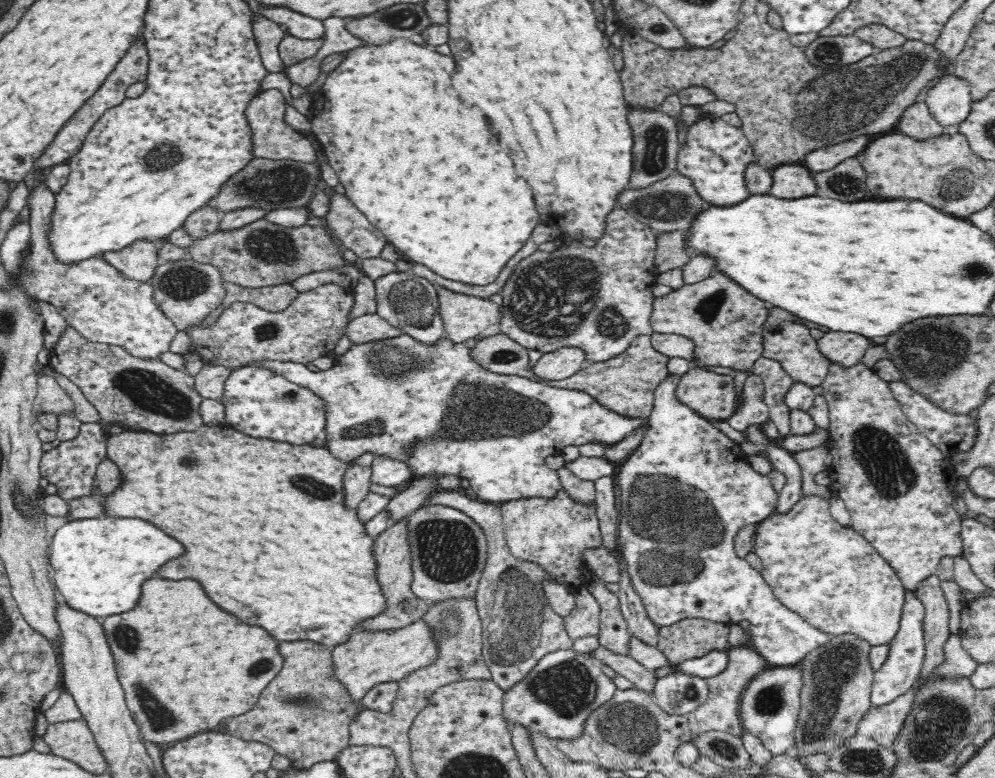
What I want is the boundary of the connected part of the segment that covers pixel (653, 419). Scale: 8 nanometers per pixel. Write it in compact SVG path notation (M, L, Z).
M669 358L667 362L667 371L669 375L663 378L653 392L653 407L651 413L647 416L649 419L649 428L646 430L646 438L642 444L636 448L635 452L630 454L624 461L618 465L615 475L618 487L618 505L619 505L619 526L617 534L618 548L624 560L625 571L631 578L634 590L640 595L642 604L646 609L648 618L658 627L672 626L674 622L680 622L684 618L702 618L716 623L739 623L747 620L752 623L752 646L768 661L770 666L792 666L798 665L809 652L830 642L831 635L812 627L806 620L802 619L793 610L784 606L763 579L761 573L754 570L752 566L746 563L746 560L738 558L734 552L734 536L736 532L742 530L746 524L757 525L766 518L775 513L777 499L779 494L774 491L770 479L767 475L760 474L748 466L747 455L744 454L744 446L740 445L726 437L722 431L718 431L710 420L705 419L698 411L694 411L686 403L680 402L676 397L678 381L681 375L689 371L692 365L683 358Z

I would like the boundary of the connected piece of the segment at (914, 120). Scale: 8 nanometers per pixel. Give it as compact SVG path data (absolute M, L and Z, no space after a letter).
M918 99L904 109L898 126L900 126L902 134L917 140L940 136L944 130L944 127L930 114L927 104L922 99Z

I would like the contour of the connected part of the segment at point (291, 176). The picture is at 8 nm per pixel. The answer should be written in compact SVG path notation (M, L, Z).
M250 159L243 169L238 170L220 185L219 193L210 198L207 206L218 212L232 212L244 208L271 211L277 208L306 207L320 187L320 170L313 163L294 160Z

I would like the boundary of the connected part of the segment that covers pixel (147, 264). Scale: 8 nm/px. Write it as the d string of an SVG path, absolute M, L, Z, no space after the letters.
M138 240L120 252L106 252L102 259L113 266L122 279L148 282L158 266L158 244L158 242Z

